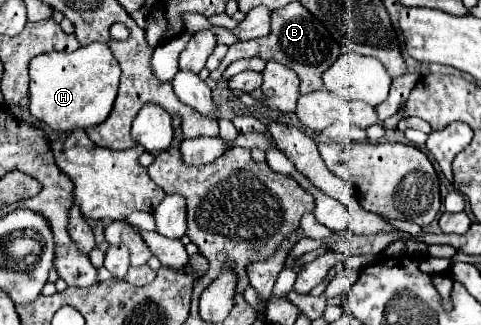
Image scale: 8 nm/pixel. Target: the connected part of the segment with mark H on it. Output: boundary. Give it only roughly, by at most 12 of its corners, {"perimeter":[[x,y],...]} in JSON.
{"perimeter":[[105,43],[29,65],[31,117],[101,125],[121,67]]}

